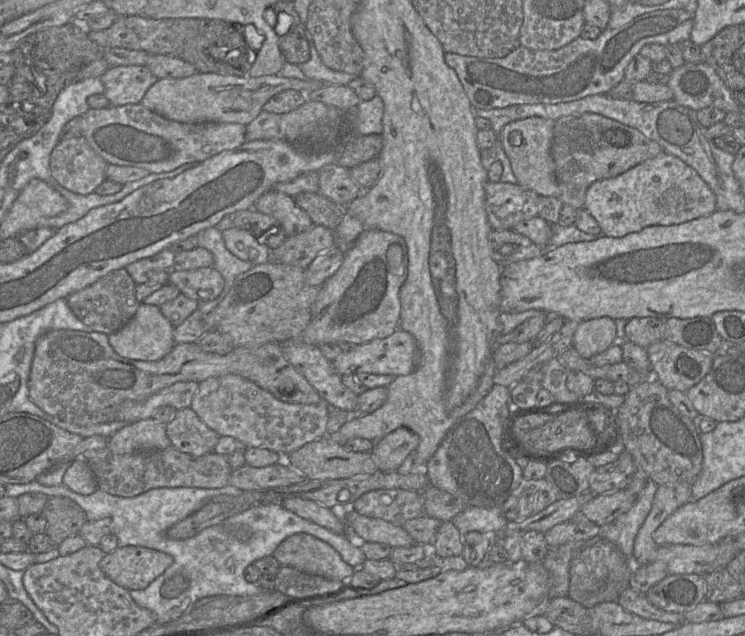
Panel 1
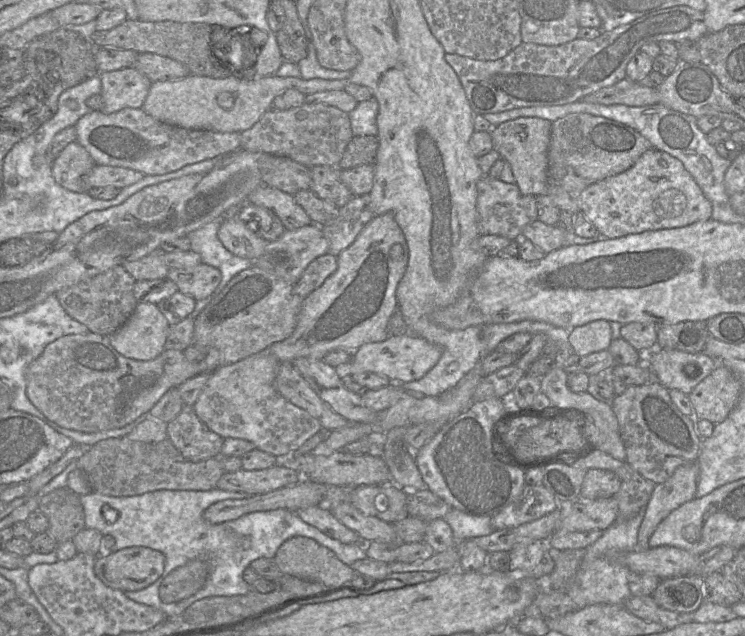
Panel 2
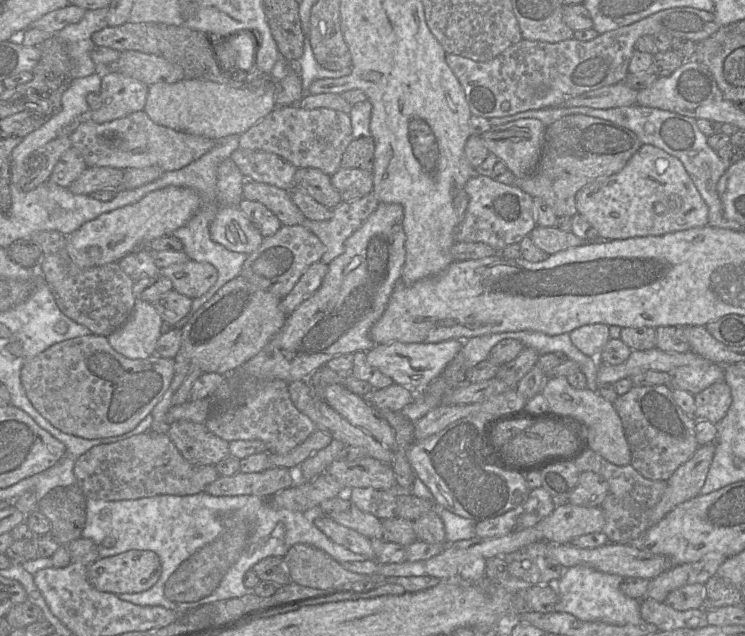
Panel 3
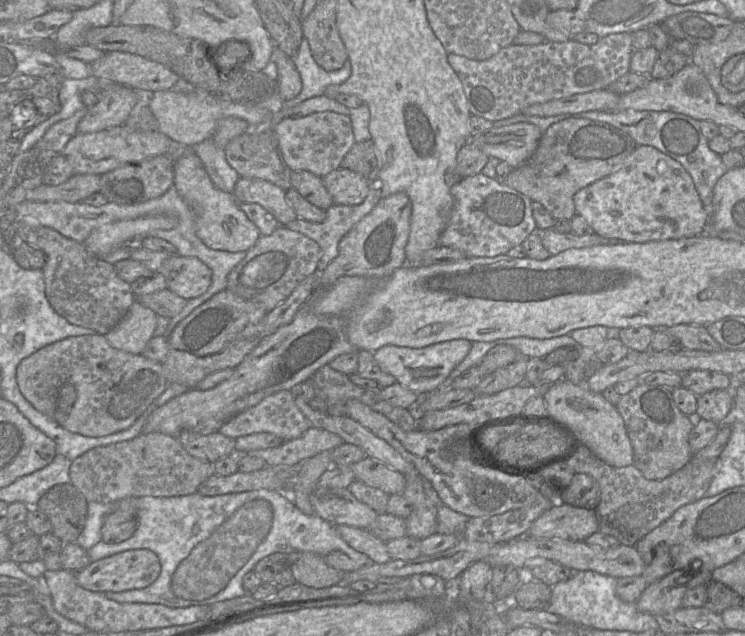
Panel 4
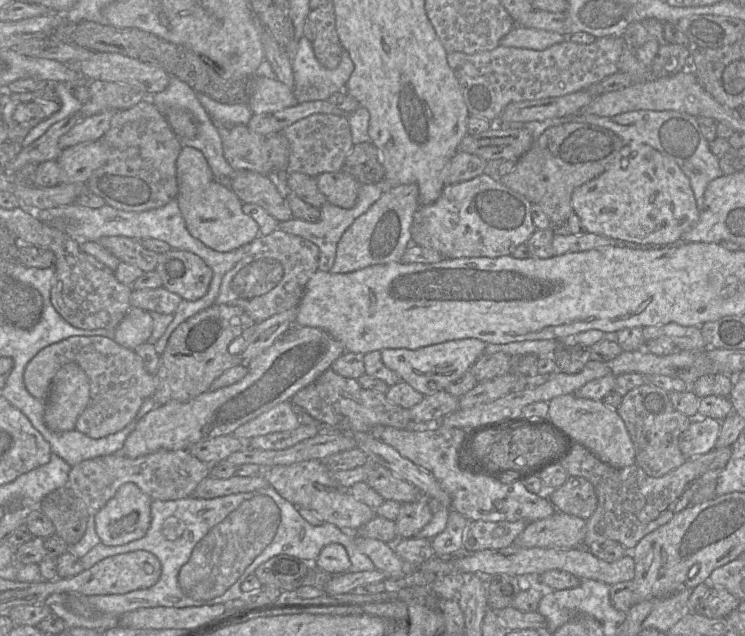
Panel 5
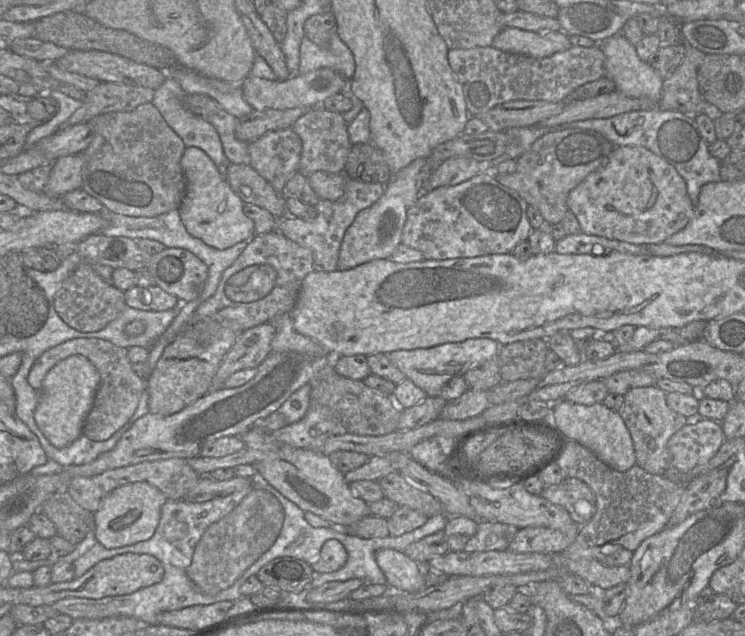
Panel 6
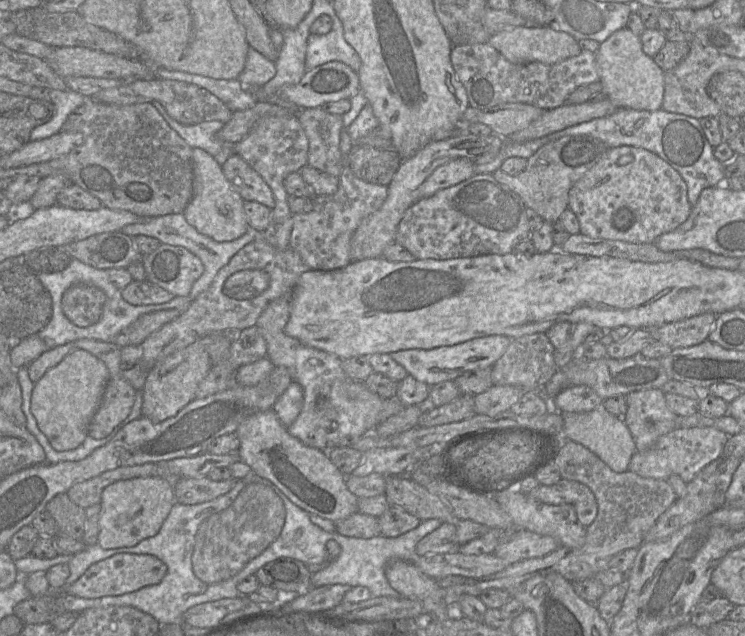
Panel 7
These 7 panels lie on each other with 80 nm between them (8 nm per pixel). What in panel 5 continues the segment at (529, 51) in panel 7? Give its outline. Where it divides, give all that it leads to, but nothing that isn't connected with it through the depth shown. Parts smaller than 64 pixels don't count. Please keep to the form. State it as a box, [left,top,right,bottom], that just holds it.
[499,25,568,51]

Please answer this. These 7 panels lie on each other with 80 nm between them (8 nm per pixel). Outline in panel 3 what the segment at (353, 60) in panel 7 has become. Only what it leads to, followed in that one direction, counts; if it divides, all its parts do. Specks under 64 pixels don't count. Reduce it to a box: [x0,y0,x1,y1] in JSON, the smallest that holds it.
[291,37,352,97]

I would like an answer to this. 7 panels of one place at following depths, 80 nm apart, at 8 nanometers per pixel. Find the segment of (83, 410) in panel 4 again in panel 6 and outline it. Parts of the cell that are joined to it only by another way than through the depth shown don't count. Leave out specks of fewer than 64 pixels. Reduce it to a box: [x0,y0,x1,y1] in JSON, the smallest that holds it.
[27,338,147,441]

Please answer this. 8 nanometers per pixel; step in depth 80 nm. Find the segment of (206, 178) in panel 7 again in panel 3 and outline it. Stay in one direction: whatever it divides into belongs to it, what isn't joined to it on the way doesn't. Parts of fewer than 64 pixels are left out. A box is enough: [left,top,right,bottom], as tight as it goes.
[209,206,264,255]

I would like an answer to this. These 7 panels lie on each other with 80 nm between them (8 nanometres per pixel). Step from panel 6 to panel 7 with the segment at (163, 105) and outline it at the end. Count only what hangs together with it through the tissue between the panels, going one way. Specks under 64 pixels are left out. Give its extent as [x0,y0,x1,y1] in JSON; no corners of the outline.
[151,101,234,166]

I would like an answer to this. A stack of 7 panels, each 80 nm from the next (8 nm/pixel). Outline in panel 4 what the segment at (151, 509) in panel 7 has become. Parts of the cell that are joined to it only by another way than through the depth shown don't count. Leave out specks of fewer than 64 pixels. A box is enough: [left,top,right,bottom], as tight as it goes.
[102,497,140,544]

